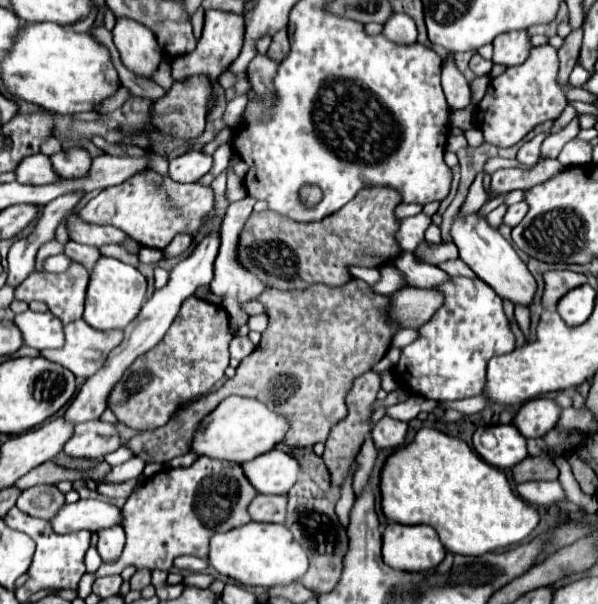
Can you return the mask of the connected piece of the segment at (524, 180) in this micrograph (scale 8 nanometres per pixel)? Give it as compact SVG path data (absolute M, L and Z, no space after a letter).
M557 159L539 161L530 170L522 170L519 168L499 169L499 171L495 171L491 175L491 187L489 187L487 199L493 199L493 197L497 197L501 193L509 193L513 189L531 189L531 187L547 181L549 177L557 175L563 169L565 167Z

